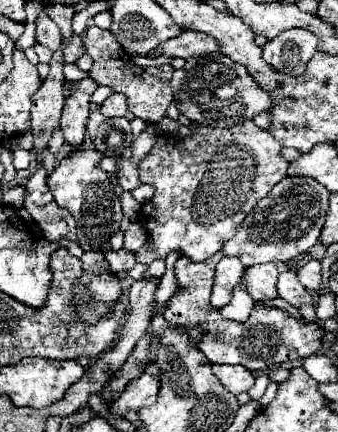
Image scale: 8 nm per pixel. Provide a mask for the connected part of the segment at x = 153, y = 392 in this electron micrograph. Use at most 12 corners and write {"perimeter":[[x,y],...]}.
{"perimeter":[[160,368],[128,384],[112,414],[152,406],[160,390]]}

